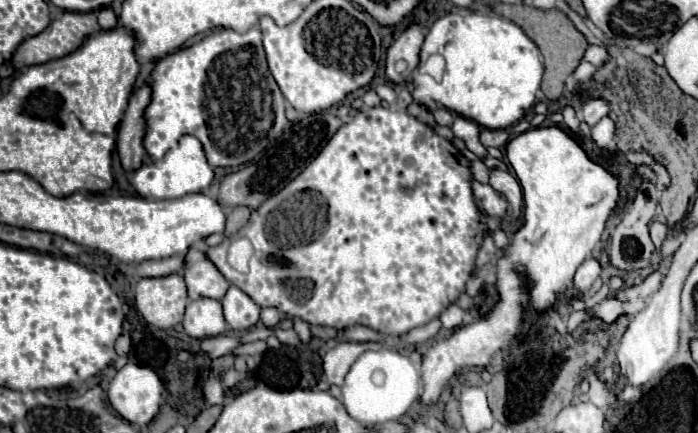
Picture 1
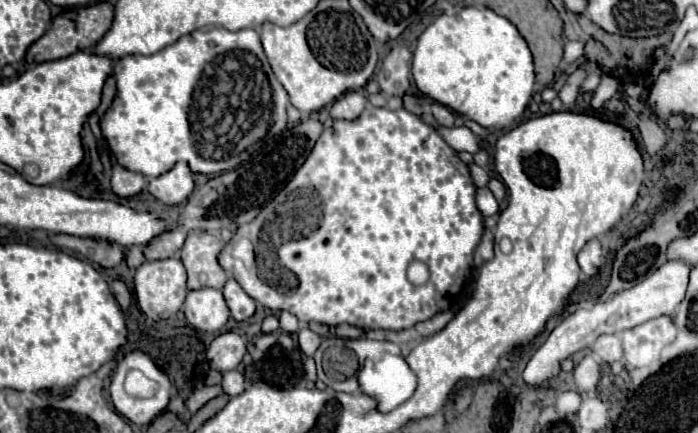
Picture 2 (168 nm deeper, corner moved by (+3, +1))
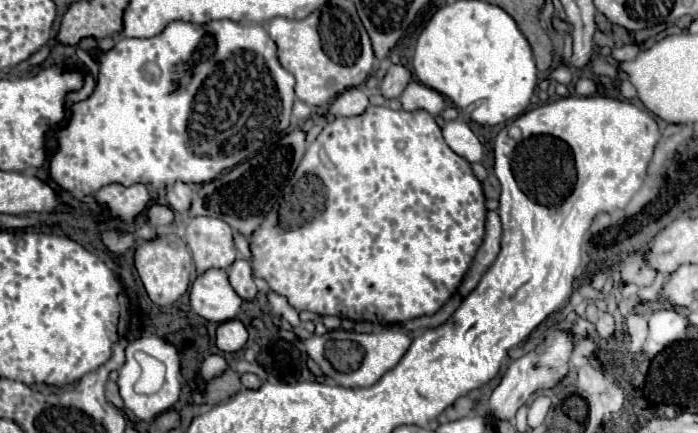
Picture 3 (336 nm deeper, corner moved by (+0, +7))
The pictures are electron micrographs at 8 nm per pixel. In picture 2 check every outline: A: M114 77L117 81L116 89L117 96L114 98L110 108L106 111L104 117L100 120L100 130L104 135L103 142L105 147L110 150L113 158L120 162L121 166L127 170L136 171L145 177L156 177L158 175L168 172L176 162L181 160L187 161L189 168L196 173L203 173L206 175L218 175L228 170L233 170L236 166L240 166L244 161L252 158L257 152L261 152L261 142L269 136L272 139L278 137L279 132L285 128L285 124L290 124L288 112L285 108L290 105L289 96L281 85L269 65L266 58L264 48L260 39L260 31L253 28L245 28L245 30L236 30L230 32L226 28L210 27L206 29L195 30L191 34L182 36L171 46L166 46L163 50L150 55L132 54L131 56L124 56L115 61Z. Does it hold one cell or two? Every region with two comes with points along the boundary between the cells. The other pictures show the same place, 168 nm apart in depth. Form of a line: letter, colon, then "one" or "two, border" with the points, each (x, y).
A: one

